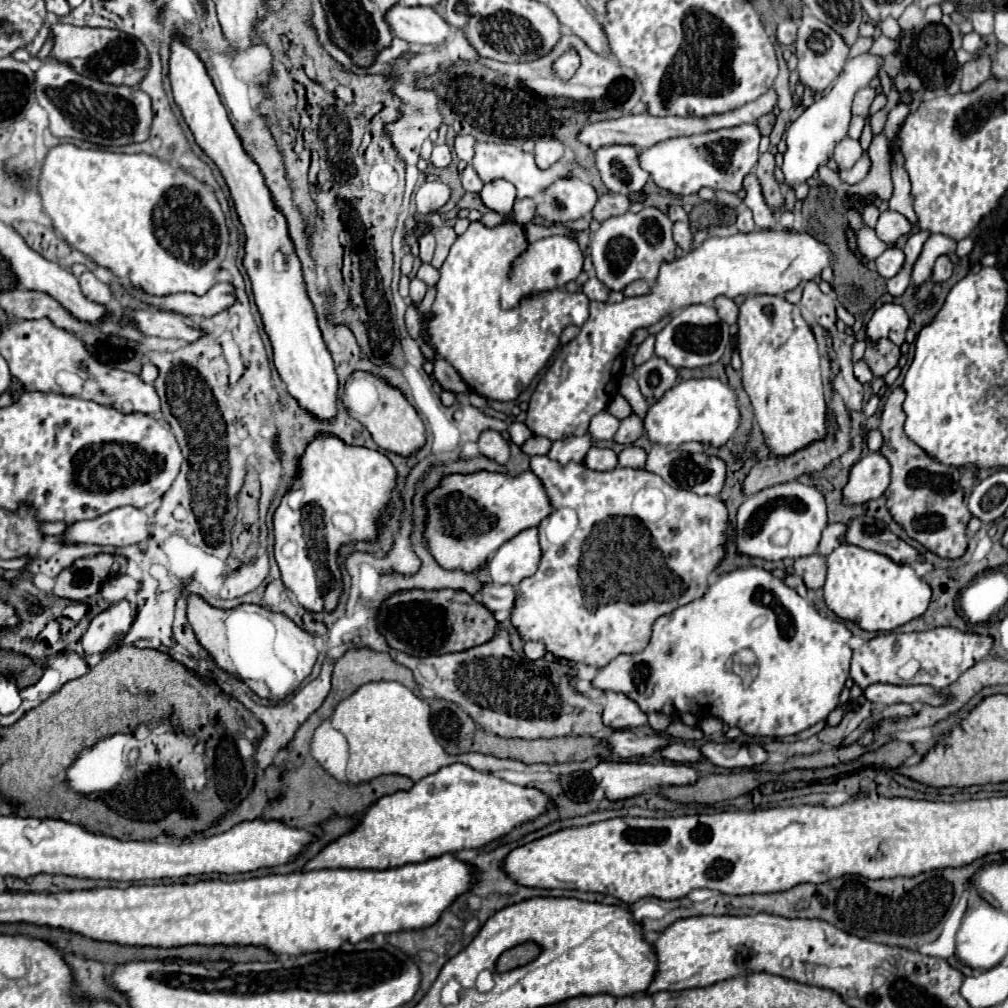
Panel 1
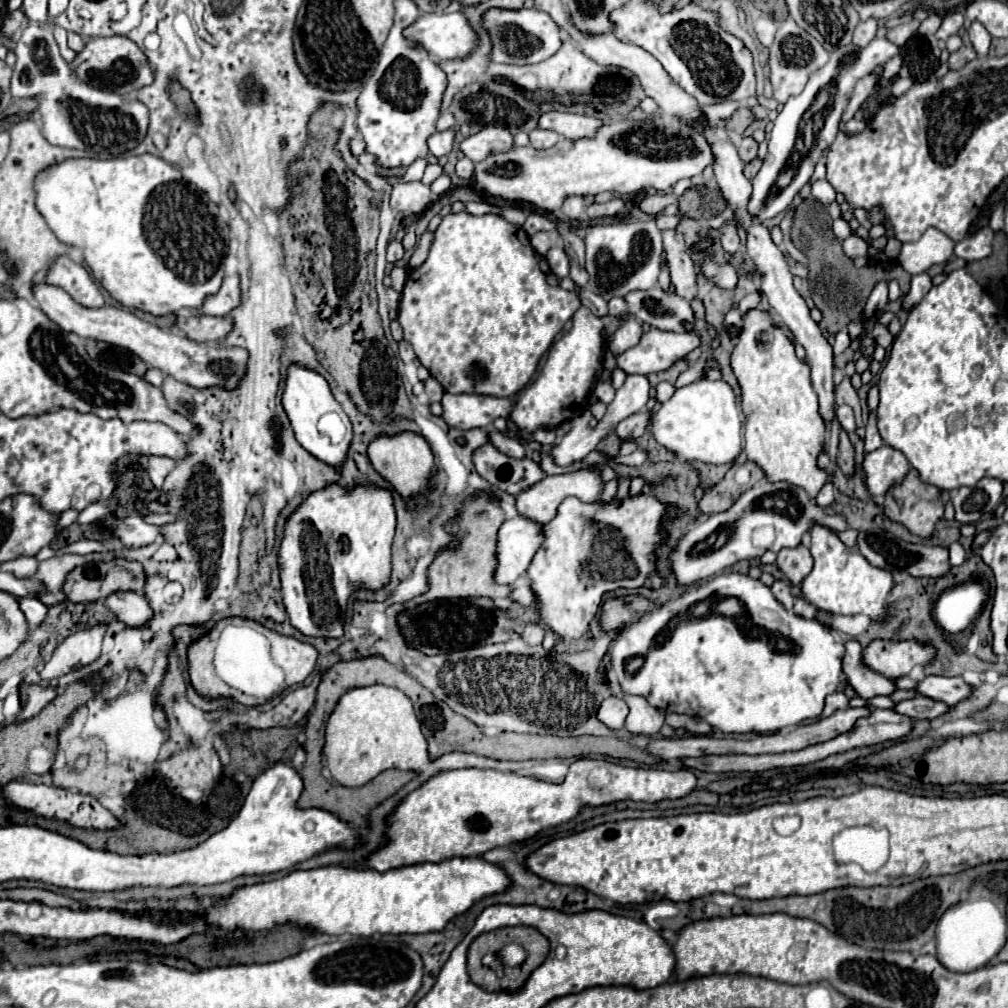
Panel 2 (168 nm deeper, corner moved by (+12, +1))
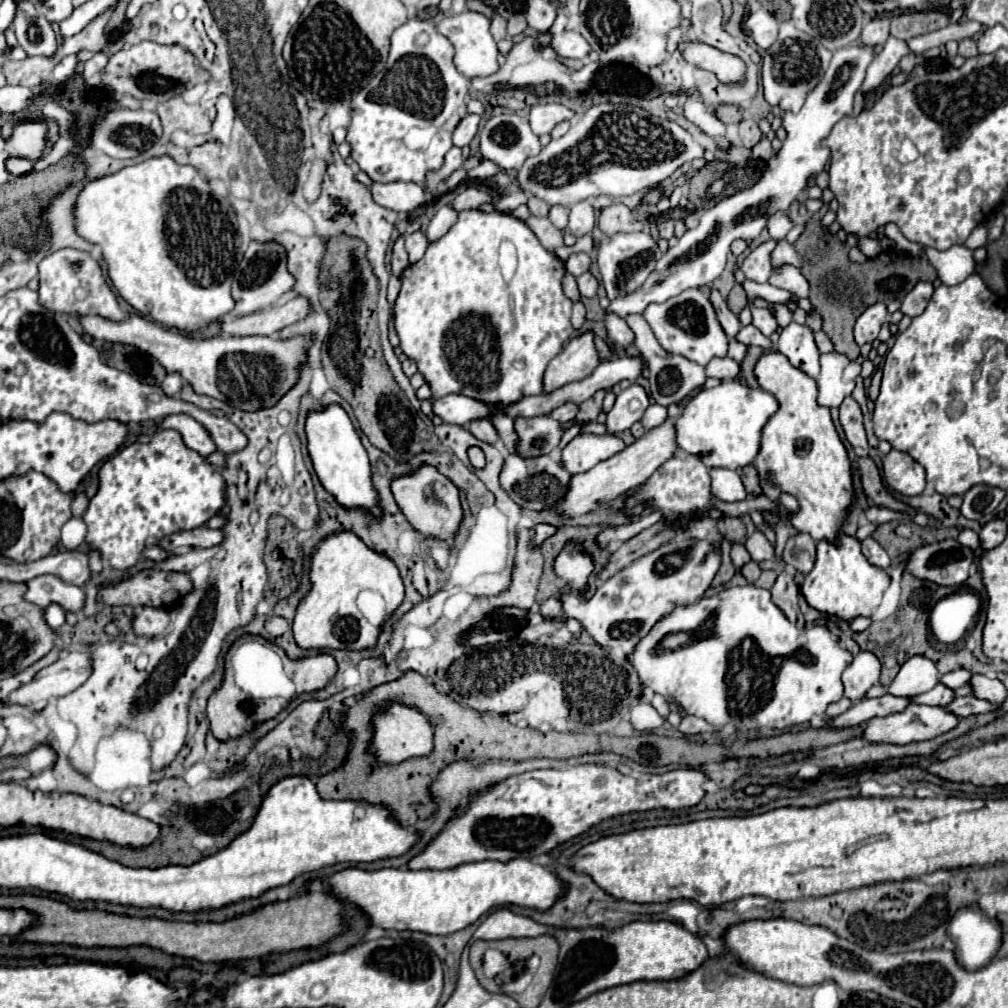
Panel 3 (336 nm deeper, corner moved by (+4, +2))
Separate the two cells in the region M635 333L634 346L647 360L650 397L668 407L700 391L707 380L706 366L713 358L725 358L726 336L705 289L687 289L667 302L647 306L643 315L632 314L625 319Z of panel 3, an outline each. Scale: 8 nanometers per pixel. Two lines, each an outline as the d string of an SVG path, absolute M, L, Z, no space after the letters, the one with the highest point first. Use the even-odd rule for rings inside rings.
M687 289L667 302L647 306L643 318L649 324L662 348L672 355L678 355L706 367L713 358L725 358L728 350L726 336L705 289Z
M632 314L632 316L625 319L625 322L635 333L634 346L639 349L644 359L647 360L649 368L649 389L647 391L657 404L668 407L669 404L681 402L683 398L700 391L708 378L705 376L705 367L696 364L696 362L691 362L687 358L672 355L665 348L662 348L643 315Z

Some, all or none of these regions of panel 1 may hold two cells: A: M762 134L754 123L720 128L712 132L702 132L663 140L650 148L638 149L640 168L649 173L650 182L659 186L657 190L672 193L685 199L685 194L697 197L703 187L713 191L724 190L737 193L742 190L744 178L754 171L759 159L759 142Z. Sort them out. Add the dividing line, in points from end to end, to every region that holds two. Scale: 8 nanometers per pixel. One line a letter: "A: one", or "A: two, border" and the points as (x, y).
A: one

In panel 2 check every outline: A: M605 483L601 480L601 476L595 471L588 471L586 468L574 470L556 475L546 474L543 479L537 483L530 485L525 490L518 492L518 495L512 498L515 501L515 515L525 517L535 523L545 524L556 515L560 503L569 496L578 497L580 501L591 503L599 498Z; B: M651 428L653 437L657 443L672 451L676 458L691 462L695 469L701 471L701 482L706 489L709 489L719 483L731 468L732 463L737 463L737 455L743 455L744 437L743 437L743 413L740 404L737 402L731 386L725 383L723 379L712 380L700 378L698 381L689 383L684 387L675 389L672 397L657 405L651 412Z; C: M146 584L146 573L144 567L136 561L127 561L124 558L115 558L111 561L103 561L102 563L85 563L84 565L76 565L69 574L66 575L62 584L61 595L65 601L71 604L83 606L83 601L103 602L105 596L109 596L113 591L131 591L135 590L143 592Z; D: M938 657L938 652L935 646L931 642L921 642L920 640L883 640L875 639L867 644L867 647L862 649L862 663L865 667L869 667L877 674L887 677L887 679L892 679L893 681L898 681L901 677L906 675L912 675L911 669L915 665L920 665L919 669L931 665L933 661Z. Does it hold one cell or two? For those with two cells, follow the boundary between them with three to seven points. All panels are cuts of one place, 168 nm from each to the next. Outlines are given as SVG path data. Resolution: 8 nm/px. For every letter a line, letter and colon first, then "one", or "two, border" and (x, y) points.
A: one
B: two, border (691, 462), (698, 460), (704, 463), (721, 464), (729, 462), (731, 464)
C: one
D: one

